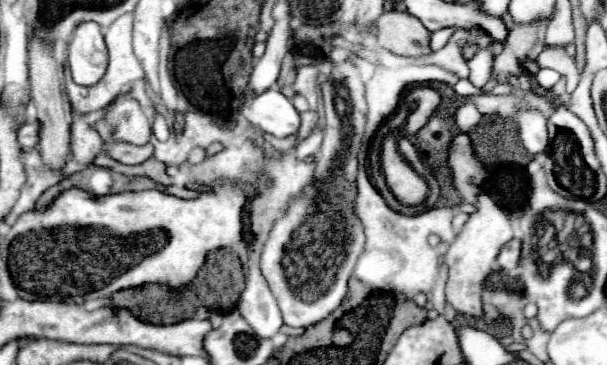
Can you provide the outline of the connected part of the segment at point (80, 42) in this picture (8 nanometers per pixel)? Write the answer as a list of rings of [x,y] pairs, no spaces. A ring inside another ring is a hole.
[[[78,25],[70,43],[70,67],[74,83],[82,87],[96,85],[104,77],[108,62],[108,49],[100,25]]]

